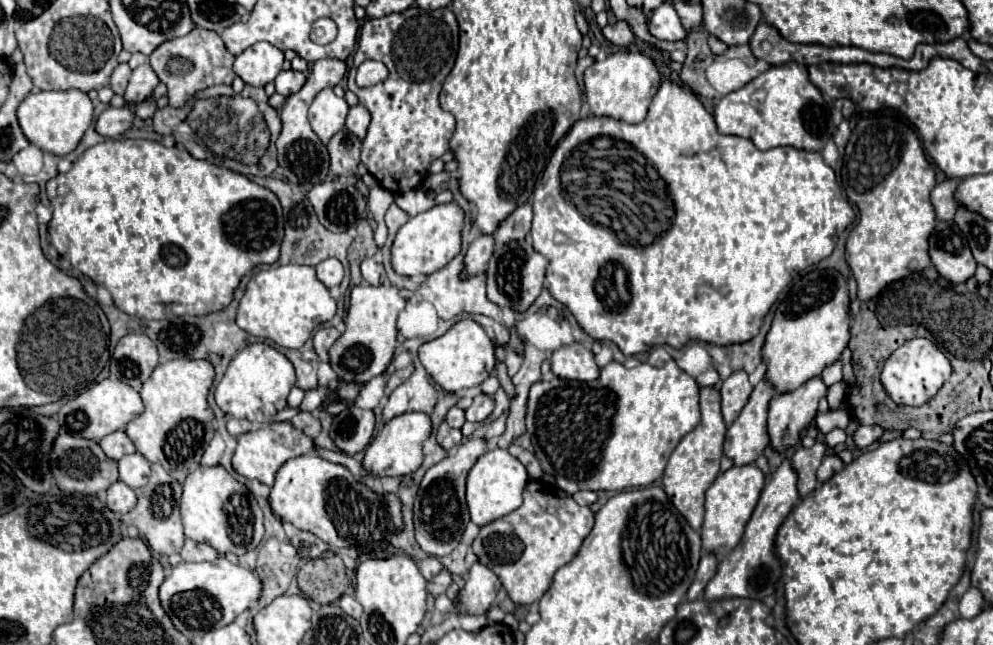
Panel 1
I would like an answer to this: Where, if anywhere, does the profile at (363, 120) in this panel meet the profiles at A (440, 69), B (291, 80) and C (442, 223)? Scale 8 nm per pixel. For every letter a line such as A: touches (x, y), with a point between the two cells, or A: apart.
A: touches (370, 119)
B: apart
C: apart

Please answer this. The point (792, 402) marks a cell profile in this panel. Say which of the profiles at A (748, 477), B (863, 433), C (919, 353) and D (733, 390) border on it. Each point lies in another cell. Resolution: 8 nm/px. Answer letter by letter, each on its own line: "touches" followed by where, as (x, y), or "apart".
A: apart
B: apart
C: apart
D: apart

